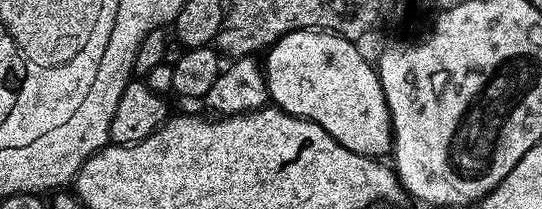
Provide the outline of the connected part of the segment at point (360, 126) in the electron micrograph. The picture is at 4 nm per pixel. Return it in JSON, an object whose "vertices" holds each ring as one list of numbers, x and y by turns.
{"vertices":[[305,30,286,34,267,49,268,57,263,57,262,60,268,99,286,114,306,118,322,126,322,130,326,130,330,138,346,146,346,150,354,150,354,154,363,156,384,158,392,151,390,110,386,106,386,98,380,85,379,71,374,67,373,61,371,64,356,47,353,41,334,32]]}

